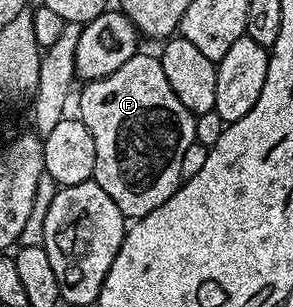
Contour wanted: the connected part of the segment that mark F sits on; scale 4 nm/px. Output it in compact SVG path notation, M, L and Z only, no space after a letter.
M136 54L121 66L100 80L89 80L82 85L83 93L79 96L78 119L93 134L95 147L95 175L97 186L117 202L124 217L138 218L148 216L157 206L161 206L179 189L183 180L181 174L181 157L185 149L195 143L195 117L185 106L181 106L177 94L169 87L165 70L161 70L158 55L143 56Z

